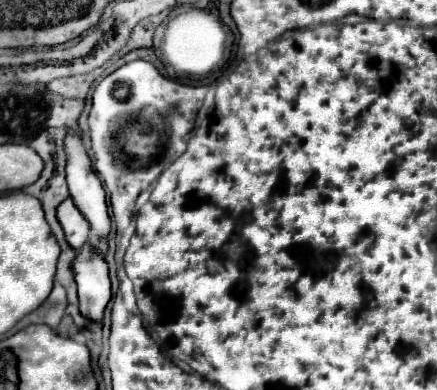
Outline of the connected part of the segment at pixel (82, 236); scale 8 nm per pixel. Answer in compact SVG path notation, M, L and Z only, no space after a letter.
M68 197L58 205L58 221L64 227L66 239L74 249L80 249L90 233L90 225L80 213L80 209L74 205L74 201Z

